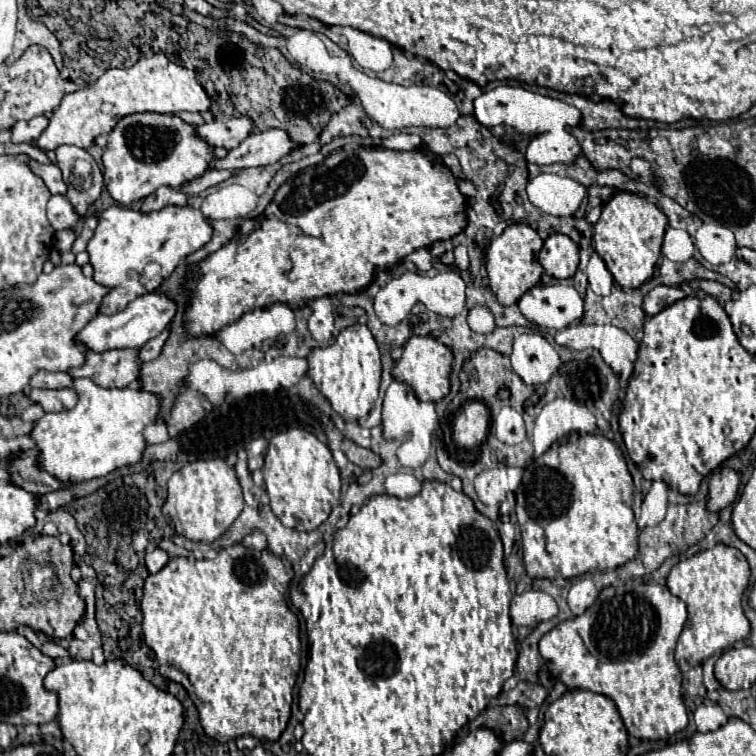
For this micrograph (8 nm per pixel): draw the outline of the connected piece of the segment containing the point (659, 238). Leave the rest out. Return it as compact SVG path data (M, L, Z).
M615 191L603 205L601 217L593 225L593 245L619 287L635 289L653 275L655 263L661 255L665 227L667 217L663 217L663 211L649 199L635 193Z

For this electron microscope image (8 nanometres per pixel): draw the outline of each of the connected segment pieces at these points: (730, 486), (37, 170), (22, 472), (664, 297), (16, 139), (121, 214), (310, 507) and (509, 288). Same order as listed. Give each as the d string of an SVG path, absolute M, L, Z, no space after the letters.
M717 469L709 481L707 511L717 513L723 507L731 505L737 497L737 489L739 489L739 473L733 469Z
M29 161L29 167L31 171L41 177L45 181L45 185L49 187L51 193L59 193L59 195L65 195L67 187L63 185L63 179L61 179L61 169L53 163L49 165L43 165L43 163L37 163L37 161Z
M25 451L21 457L11 461L7 471L13 485L33 495L43 495L43 493L67 487L61 481L55 481L55 477L47 477L47 473L39 473L39 469L35 469L35 453L31 451Z
M665 285L653 287L643 299L643 311L649 317L653 317L653 315L657 315L659 311L663 311L665 307L673 305L677 299L683 299L683 297L685 297L685 293L679 287L665 287Z
M39 115L39 117L33 117L31 121L19 121L13 125L11 129L11 143L31 143L33 139L37 139L45 127L47 127L47 117Z
M113 205L105 211L99 213L97 217L97 229L95 229L95 235L91 237L89 245L87 245L87 253L89 253L89 263L93 265L93 279L107 287L109 293L103 297L101 301L101 307L99 307L99 313L115 313L115 311L121 311L127 307L129 301L133 301L135 297L141 297L141 295L147 295L151 291L155 291L163 279L167 279L173 269L177 267L177 263L199 251L209 239L211 239L211 225L207 223L207 219L199 217L199 209L193 209L193 207L167 207L167 209L161 209L161 211L155 211L155 213L139 213L139 211L131 211L131 209L123 209L121 205Z
M287 429L283 433L277 433L269 441L265 465L261 471L265 477L269 505L279 521L287 527L313 531L329 517L331 509L339 505L341 477L331 451L325 443L321 443L313 433L305 429Z
M511 223L499 237L493 237L493 241L487 249L485 269L487 269L489 287L497 295L501 305L517 303L519 297L541 279L543 267L537 261L537 255L539 255L541 247L543 247L541 237L527 223Z

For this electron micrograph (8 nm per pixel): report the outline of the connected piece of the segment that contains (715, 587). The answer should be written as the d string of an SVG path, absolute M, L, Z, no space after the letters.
M723 543L693 557L687 557L671 569L667 577L667 587L675 597L685 601L689 611L689 619L683 627L675 651L675 659L679 663L703 663L711 655L721 653L723 649L733 645L735 641L743 641L749 637L751 625L741 607L743 593L749 585L749 575L751 573L745 555L739 549Z

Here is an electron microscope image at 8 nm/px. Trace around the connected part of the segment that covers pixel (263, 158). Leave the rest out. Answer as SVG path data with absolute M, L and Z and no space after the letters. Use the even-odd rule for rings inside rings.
M269 129L267 133L251 133L235 149L227 153L225 159L213 159L209 169L245 169L277 163L281 157L291 153L297 145L291 145L291 139L281 129Z

